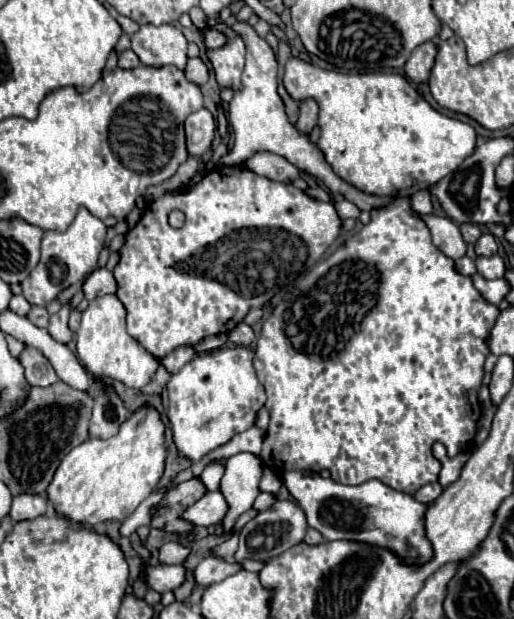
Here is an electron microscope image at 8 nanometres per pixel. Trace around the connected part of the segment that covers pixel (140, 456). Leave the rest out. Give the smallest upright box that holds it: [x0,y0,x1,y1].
[47,407,165,525]

